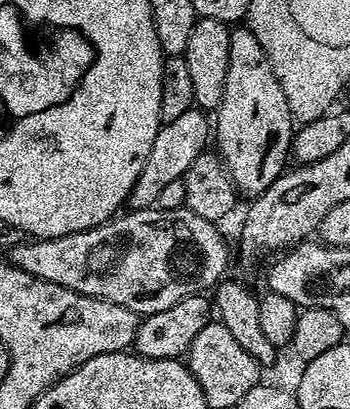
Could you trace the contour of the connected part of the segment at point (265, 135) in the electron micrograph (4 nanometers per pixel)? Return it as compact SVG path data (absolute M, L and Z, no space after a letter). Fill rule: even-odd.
M232 28L225 95L221 95L221 103L213 113L213 145L242 196L244 193L247 199L254 199L283 176L289 165L292 136L293 118L287 96L277 83L277 75L273 75L265 47L257 43L251 29Z

